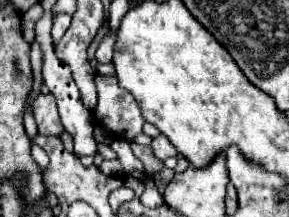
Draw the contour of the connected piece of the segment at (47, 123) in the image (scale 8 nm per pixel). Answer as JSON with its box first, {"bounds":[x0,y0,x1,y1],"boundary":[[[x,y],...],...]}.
{"bounds":[34,93,64,136],"boundary":[[[40,93],[34,101],[34,119],[38,125],[38,133],[46,136],[60,136],[64,132],[57,103],[52,93]]]}

